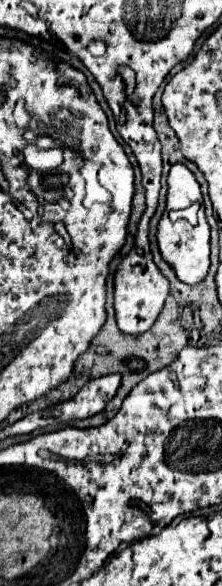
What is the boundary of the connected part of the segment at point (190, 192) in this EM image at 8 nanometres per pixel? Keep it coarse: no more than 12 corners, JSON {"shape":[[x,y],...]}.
{"shape":[[183,163],[171,167],[167,211],[203,201],[199,183]]}

